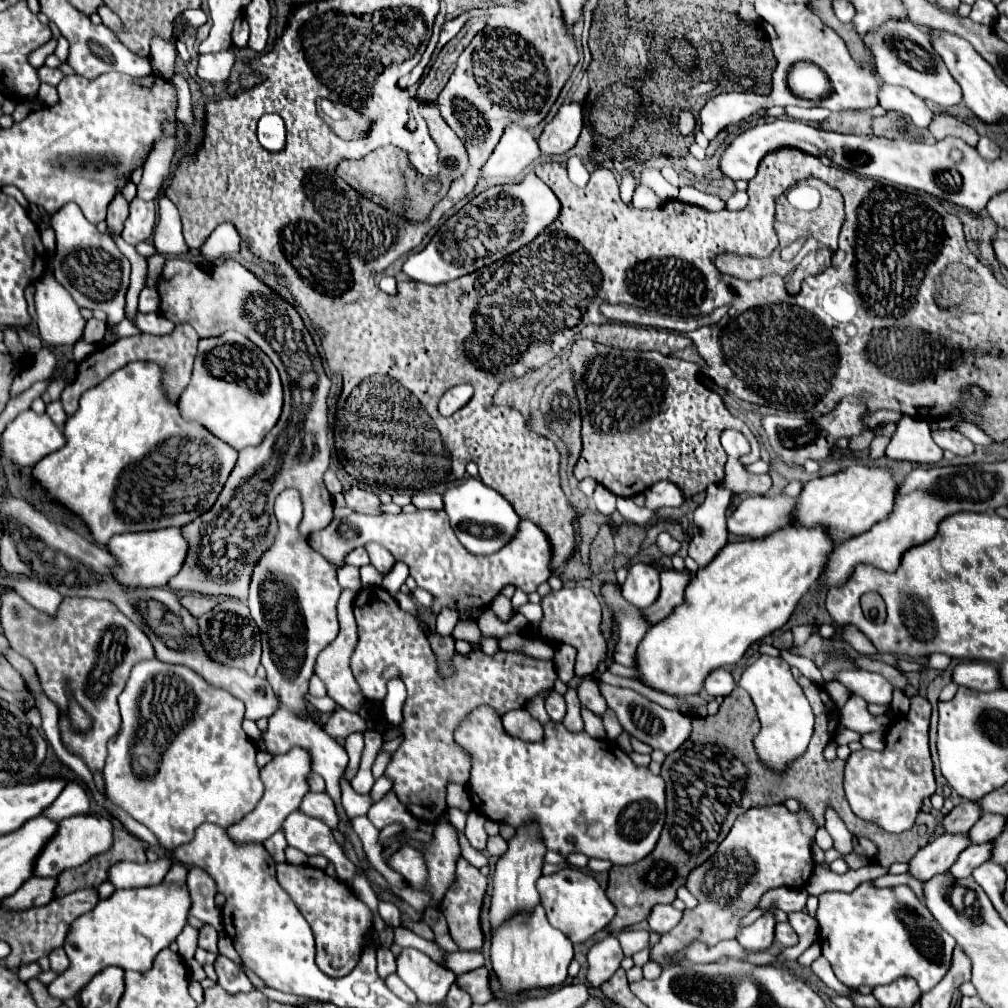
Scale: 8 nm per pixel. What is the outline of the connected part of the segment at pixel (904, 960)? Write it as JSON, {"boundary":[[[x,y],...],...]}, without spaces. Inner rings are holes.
{"boundary":[[[870,882],[860,884],[854,892],[824,892],[818,896],[816,920],[820,926],[820,946],[840,982],[850,988],[880,986],[902,976],[912,976],[922,992],[932,990],[952,966],[954,938],[928,914],[928,908],[916,898],[910,886],[876,888]]]}

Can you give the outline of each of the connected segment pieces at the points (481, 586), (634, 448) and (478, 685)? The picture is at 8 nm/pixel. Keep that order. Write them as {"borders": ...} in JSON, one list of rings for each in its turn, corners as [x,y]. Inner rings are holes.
{"borders":[[[[420,510],[416,514],[382,514],[382,516],[364,516],[364,514],[350,514],[348,518],[334,518],[330,526],[310,534],[310,546],[328,558],[328,562],[336,562],[336,568],[344,566],[344,558],[348,552],[376,542],[392,552],[392,556],[410,568],[410,576],[416,584],[436,596],[432,606],[434,612],[442,608],[452,608],[464,618],[466,608],[484,608],[488,606],[494,596],[508,584],[520,588],[522,592],[530,594],[546,582],[552,574],[552,544],[548,534],[540,530],[540,526],[522,520],[520,530],[510,544],[490,556],[472,556],[456,538],[454,530],[450,528],[448,514],[442,510]]],[[[578,338],[572,344],[572,354],[568,356],[568,362],[572,368],[572,380],[574,380],[576,396],[580,402],[580,412],[584,418],[584,448],[573,469],[579,481],[590,476],[596,482],[604,484],[608,490],[612,490],[616,496],[632,498],[640,492],[646,492],[658,480],[670,480],[682,486],[682,490],[690,498],[706,490],[708,484],[722,482],[724,464],[728,460],[728,454],[724,452],[720,444],[720,434],[728,428],[734,428],[746,434],[752,446],[750,454],[742,456],[740,462],[752,464],[760,460],[760,448],[758,444],[754,444],[758,440],[750,434],[744,422],[740,422],[736,416],[728,412],[720,394],[706,386],[698,364],[660,354],[656,350],[654,352],[632,352],[632,350],[610,348],[610,346],[602,346],[586,338]]],[[[368,586],[362,588],[356,596],[354,602],[354,616],[358,622],[358,644],[352,654],[352,672],[354,678],[370,704],[384,702],[386,698],[386,684],[392,678],[400,678],[406,684],[408,698],[402,708],[402,722],[400,722],[400,732],[402,732],[402,744],[398,746],[396,752],[392,752],[392,760],[386,768],[386,776],[392,780],[392,790],[396,792],[398,800],[412,812],[412,816],[420,822],[434,824],[438,822],[448,804],[446,804],[446,786],[450,782],[454,784],[468,784],[470,778],[470,760],[468,756],[460,750],[458,744],[454,744],[454,730],[458,722],[476,706],[488,704],[496,708],[496,712],[502,716],[510,710],[516,708],[526,708],[526,704],[538,696],[540,692],[552,690],[552,684],[556,680],[556,668],[552,662],[544,660],[534,660],[518,652],[496,652],[494,656],[484,654],[482,650],[472,650],[466,656],[460,652],[454,652],[452,664],[454,664],[454,674],[442,676],[438,672],[438,662],[434,650],[430,650],[428,640],[424,638],[424,632],[418,628],[416,620],[412,614],[404,612],[398,608],[398,602],[382,588],[382,586]]]]}

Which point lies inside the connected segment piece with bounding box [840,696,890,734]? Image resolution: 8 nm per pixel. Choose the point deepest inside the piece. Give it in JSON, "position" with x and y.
{"position":[854,715]}

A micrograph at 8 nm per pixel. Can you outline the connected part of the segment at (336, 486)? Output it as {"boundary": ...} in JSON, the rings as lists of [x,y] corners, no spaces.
{"boundary":[[[328,469],[323,476],[323,480],[327,490],[331,495],[342,492],[342,485],[334,470]]]}

